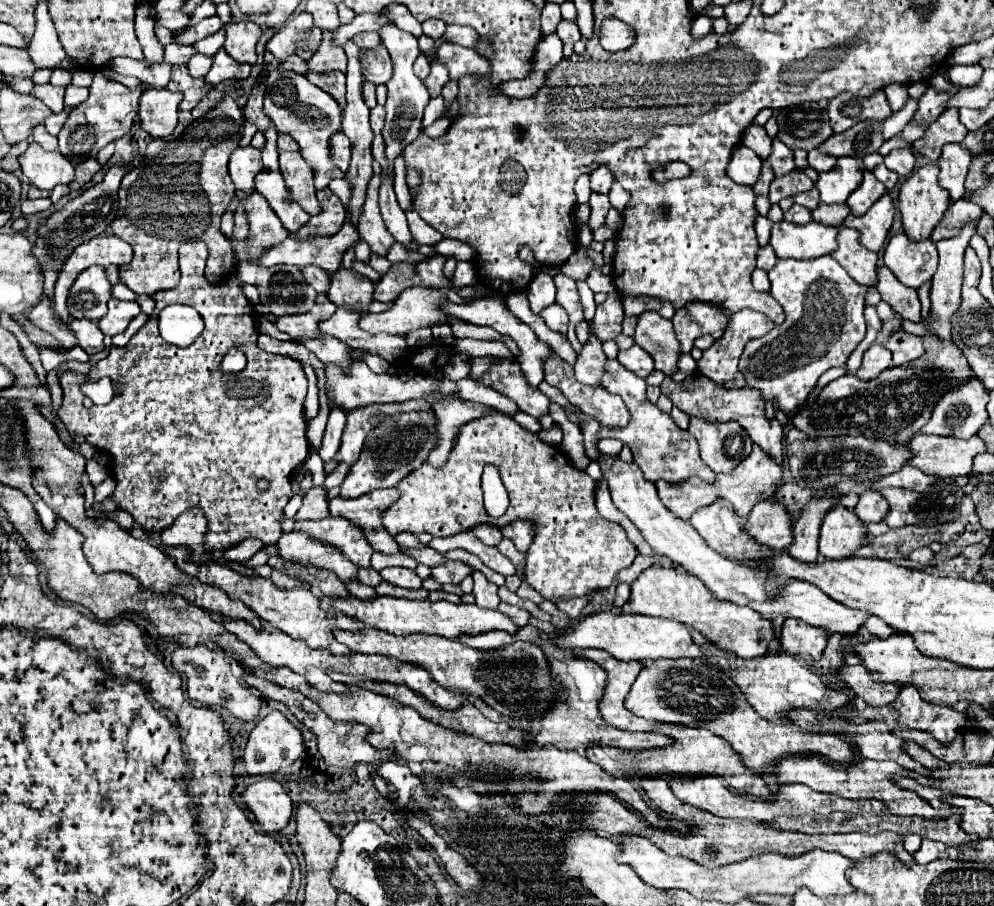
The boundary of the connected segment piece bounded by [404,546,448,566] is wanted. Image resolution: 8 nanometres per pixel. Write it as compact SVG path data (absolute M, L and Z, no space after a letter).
M428 546L426 548L410 548L410 550L404 550L404 554L412 556L418 564L426 564L426 566L436 566L436 564L442 564L448 560L444 554L438 554Z

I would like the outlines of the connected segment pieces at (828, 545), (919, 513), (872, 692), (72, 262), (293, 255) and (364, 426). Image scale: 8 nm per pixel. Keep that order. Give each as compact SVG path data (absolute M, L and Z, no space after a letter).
M836 504L820 528L820 554L824 558L846 558L864 546L866 528L862 520L842 504Z
M950 478L936 480L928 490L914 492L914 490L902 490L902 488L884 488L884 496L888 498L892 510L888 512L888 518L884 520L890 528L900 526L936 526L954 522L960 516L960 504L964 500L964 490Z
M862 664L858 666L842 666L836 670L836 676L856 694L860 696L868 706L886 706L888 702L894 702L900 686L898 684L886 684L886 682L874 682L864 670Z
M100 236L92 242L86 242L84 246L78 246L68 262L64 264L64 270L58 276L56 290L54 290L54 302L56 302L56 316L68 324L70 312L66 308L68 292L72 282L78 278L78 274L90 266L122 266L132 260L132 246L128 246L124 240L116 236Z
M342 226L338 234L326 237L310 238L310 240L296 240L288 236L280 246L274 246L260 258L262 266L274 264L296 264L304 266L318 266L326 272L336 272L340 268L344 252L360 240L358 230L354 226Z
M404 402L404 406L396 406L396 404L369 404L352 410L342 434L342 444L338 450L336 460L324 464L324 472L332 472L336 466L336 462L346 462L346 464L354 464L356 458L360 456L362 450L362 442L366 438L366 434L372 430L372 424L368 418L377 416L378 414L396 416L398 412L408 412L408 410L422 410L422 408L432 408L430 402Z

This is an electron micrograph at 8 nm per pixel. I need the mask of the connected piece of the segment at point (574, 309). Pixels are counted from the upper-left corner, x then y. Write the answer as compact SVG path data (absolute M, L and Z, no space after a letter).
M558 274L558 276L554 276L554 284L556 284L556 304L560 304L568 312L567 338L570 338L572 347L579 354L582 350L582 344L576 338L575 327L580 320L584 320L584 314L582 314L576 282L564 274Z

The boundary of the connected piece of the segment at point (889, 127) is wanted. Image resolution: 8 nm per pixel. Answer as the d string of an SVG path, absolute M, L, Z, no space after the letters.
M908 98L904 108L900 108L898 112L894 112L890 118L884 120L884 138L888 140L888 138L900 134L906 128L906 124L910 122L910 118L916 114L916 110L918 110L918 100Z

